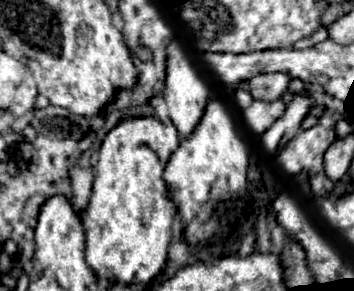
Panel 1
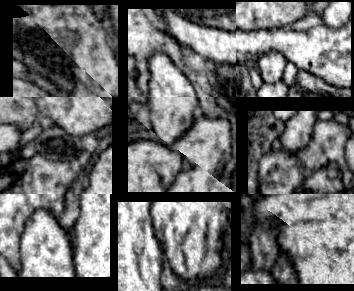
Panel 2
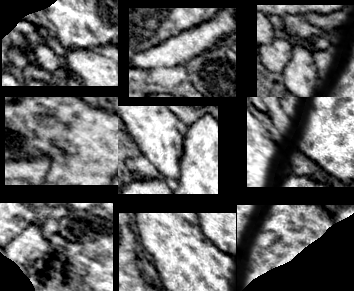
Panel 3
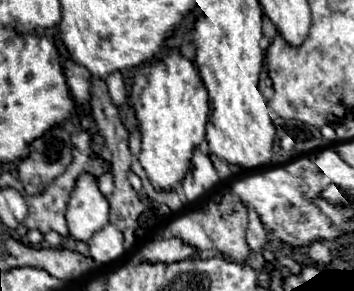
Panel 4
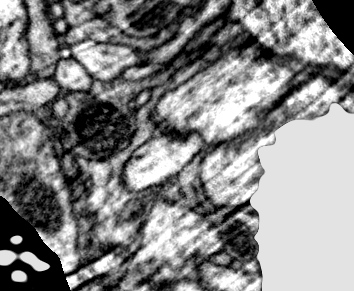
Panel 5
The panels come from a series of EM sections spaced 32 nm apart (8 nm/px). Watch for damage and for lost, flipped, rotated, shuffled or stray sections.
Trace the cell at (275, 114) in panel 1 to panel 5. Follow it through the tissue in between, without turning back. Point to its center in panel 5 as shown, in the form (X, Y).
(71, 74)

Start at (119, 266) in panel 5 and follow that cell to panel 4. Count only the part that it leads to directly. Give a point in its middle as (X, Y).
(256, 234)

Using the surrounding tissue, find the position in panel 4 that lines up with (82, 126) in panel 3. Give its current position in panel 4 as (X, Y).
(277, 203)

